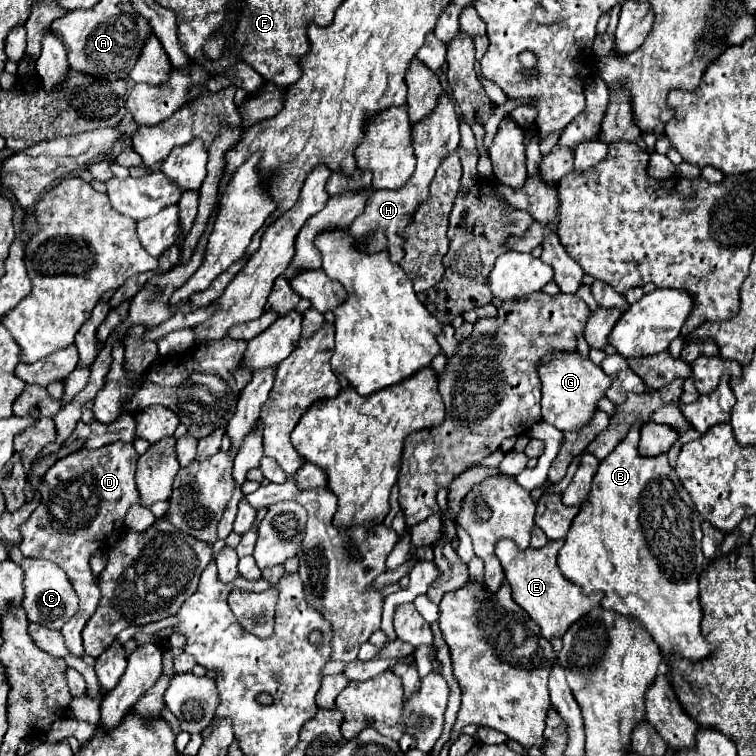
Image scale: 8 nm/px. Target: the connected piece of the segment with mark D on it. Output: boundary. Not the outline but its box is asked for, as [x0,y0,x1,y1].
[20,442,140,658]

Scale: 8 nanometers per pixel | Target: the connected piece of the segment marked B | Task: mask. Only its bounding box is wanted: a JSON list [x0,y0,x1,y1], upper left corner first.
[558,426,712,660]

